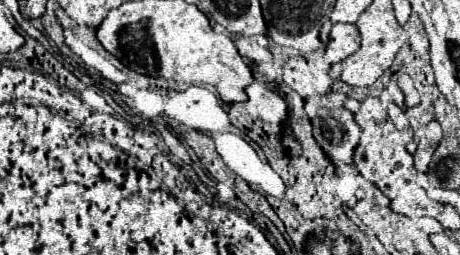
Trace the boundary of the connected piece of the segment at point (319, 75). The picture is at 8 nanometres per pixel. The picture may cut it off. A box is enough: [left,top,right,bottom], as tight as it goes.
[283,55,333,97]

